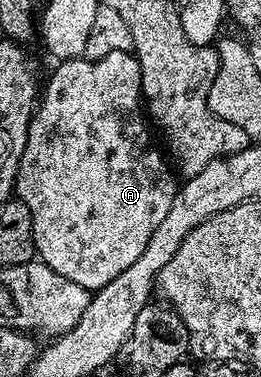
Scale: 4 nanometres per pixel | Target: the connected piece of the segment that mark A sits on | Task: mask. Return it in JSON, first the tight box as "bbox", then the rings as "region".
{"bbox":[19,51,179,291],"region":[[[111,51],[111,55],[98,61],[86,61],[84,59],[62,61],[56,68],[57,70],[50,75],[49,82],[46,85],[44,82],[43,88],[40,90],[33,118],[29,120],[25,154],[21,160],[21,164],[26,170],[30,169],[31,172],[37,173],[37,181],[26,183],[25,190],[22,193],[20,190],[19,200],[27,203],[27,211],[31,211],[33,247],[40,264],[51,267],[51,271],[63,275],[63,279],[71,279],[71,283],[79,283],[79,287],[96,291],[107,287],[107,283],[111,283],[111,279],[115,279],[115,275],[119,275],[119,271],[127,271],[127,267],[131,267],[131,263],[135,263],[135,259],[139,259],[139,255],[143,255],[143,247],[147,247],[147,239],[151,239],[155,227],[159,227],[159,223],[163,223],[163,218],[166,217],[171,203],[175,203],[179,181],[167,160],[166,154],[164,152],[161,154],[153,146],[152,139],[149,138],[150,126],[147,124],[147,117],[143,112],[141,95],[141,68],[137,58],[132,53]]]}

